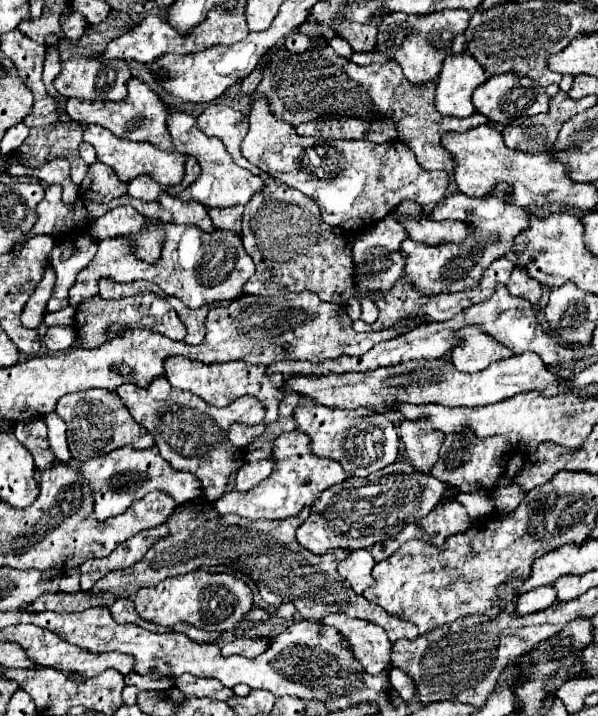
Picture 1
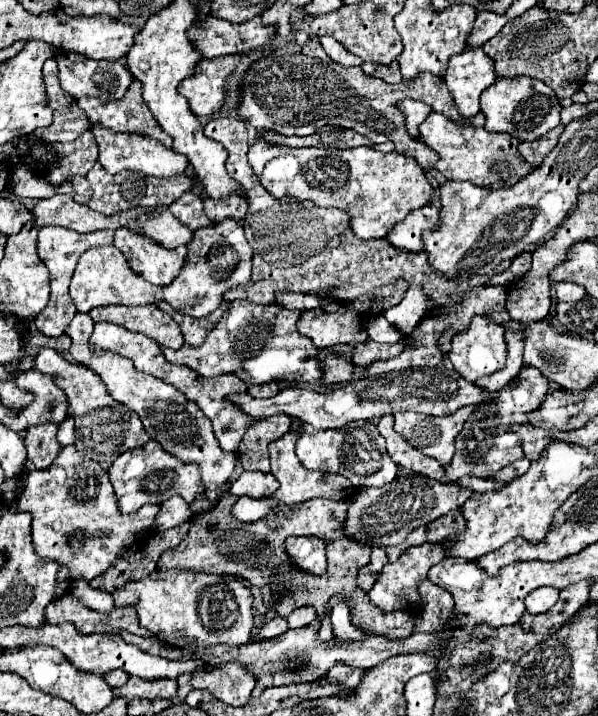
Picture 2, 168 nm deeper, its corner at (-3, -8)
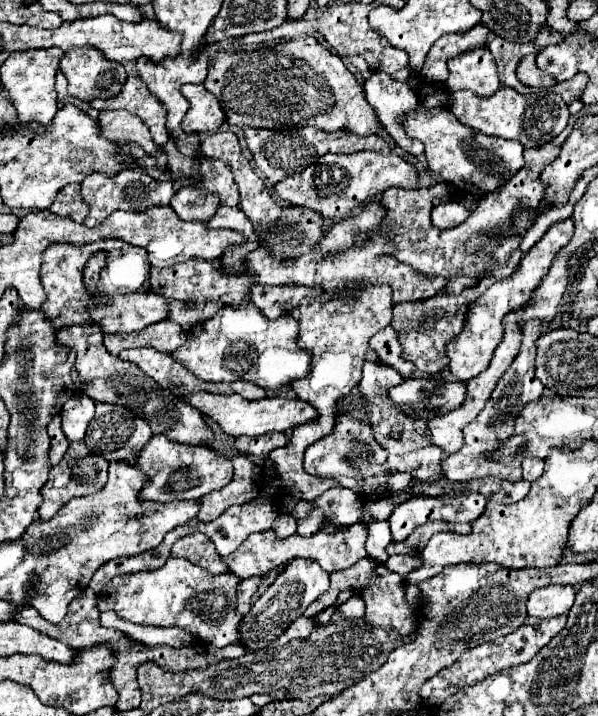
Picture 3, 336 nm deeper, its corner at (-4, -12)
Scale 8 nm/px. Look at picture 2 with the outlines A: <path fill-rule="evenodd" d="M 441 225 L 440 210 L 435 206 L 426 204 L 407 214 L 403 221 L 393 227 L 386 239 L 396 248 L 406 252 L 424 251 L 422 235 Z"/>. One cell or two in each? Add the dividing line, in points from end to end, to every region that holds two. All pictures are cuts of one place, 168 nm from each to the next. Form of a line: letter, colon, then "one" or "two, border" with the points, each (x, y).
A: one

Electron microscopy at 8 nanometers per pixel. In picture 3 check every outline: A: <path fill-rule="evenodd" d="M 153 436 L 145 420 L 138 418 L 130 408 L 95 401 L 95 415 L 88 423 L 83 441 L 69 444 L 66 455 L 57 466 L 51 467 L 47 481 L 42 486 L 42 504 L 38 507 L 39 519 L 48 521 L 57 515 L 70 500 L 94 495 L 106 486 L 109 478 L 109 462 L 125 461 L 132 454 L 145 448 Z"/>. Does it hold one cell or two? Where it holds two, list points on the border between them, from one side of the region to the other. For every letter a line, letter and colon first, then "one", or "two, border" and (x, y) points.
A: two, border (83, 441), (91, 451), (100, 455), (108, 462)

